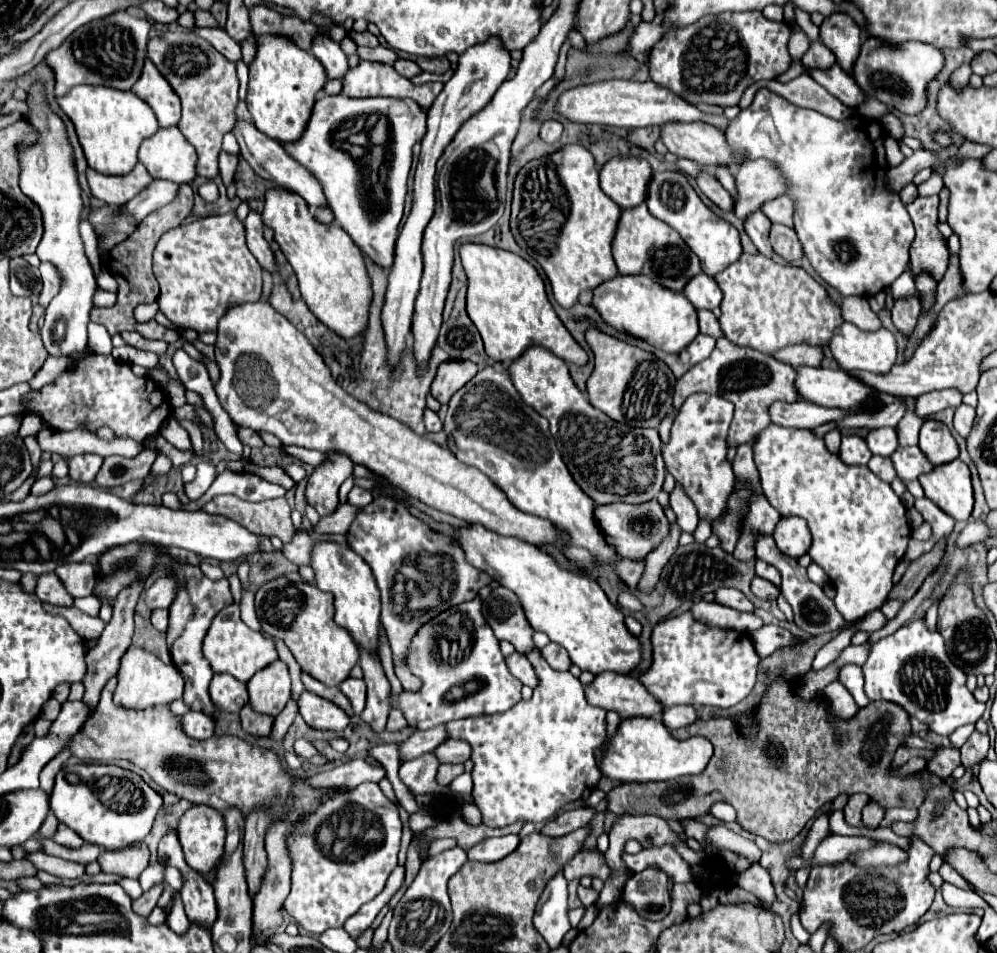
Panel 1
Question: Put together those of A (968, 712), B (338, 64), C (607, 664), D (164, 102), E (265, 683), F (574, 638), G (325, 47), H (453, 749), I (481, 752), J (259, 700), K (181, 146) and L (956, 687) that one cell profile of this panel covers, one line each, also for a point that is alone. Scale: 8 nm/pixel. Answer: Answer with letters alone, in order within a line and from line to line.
A L
B G
C F
D
E J
H
I
K

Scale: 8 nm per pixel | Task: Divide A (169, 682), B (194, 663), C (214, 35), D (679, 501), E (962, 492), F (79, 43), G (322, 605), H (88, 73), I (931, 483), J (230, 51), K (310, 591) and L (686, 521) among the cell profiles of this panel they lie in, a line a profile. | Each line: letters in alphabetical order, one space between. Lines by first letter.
A
B
C J
D L
E I
F H
G K

